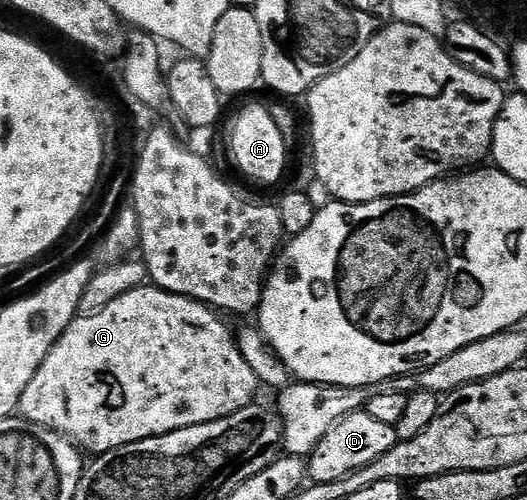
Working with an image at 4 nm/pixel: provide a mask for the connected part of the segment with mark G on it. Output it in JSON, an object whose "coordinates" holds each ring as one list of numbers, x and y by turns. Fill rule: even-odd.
{"coordinates":[[146,283,140,285,138,289,127,291,127,295,119,295,115,303,107,303,103,311,74,317,73,322,66,327,65,334,47,351,47,359,43,359,39,371,35,371,35,379,27,383,27,391,23,391,21,396,20,416,45,429,54,429,62,437,68,437,78,449,86,454,100,455,136,441,167,435,171,431,179,431,183,427,191,427,199,423,211,423,215,419,223,419,228,413,243,411,243,407,254,404,256,397,253,396,256,395,257,389,259,390,259,382,255,371,251,371,247,359,243,359,239,351,234,330,232,328,229,330,229,325,224,320,228,321,218,310,203,302,178,293,168,293,165,289,158,289,152,283]]}

